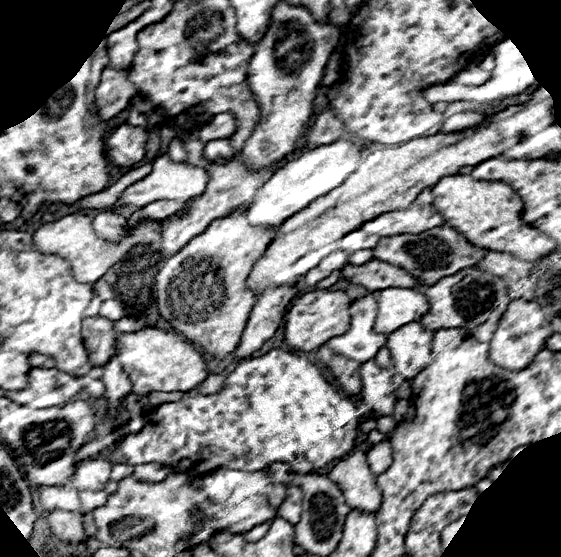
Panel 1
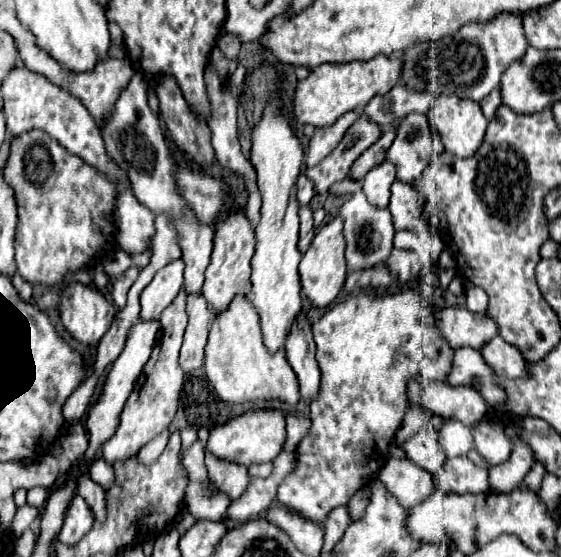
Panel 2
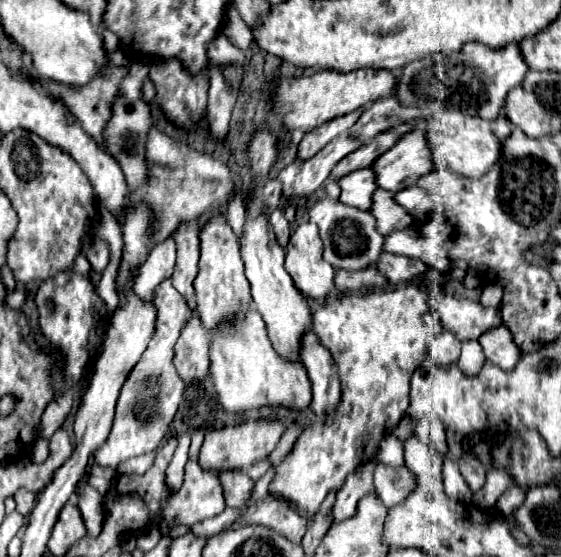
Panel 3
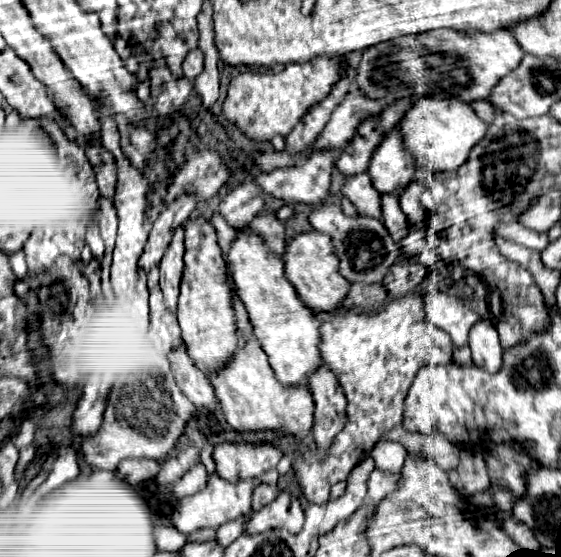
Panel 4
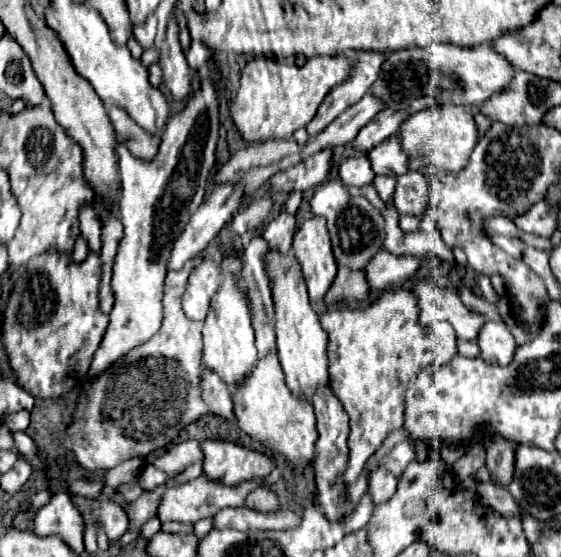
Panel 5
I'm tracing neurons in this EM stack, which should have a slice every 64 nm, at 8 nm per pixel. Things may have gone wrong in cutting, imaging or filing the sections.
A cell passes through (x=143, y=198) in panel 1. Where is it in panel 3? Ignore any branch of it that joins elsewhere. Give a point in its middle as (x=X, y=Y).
(x=158, y=269)

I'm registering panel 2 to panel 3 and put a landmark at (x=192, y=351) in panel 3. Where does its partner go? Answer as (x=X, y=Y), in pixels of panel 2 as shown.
(x=195, y=355)

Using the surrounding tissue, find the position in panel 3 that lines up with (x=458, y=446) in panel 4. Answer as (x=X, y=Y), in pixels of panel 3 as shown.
(x=458, y=445)

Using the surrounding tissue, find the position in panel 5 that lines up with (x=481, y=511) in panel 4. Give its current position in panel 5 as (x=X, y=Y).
(x=478, y=491)

